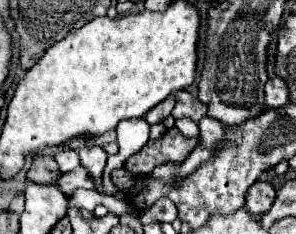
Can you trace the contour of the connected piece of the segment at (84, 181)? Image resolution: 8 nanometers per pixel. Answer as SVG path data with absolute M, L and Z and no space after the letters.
M80 165L80 167L76 167L74 171L70 171L70 173L64 173L62 175L62 179L60 179L60 189L62 189L62 193L66 195L66 197L70 197L76 189L80 189L80 187L84 187L84 189L94 189L96 185L94 185L94 179L86 173L86 169Z

